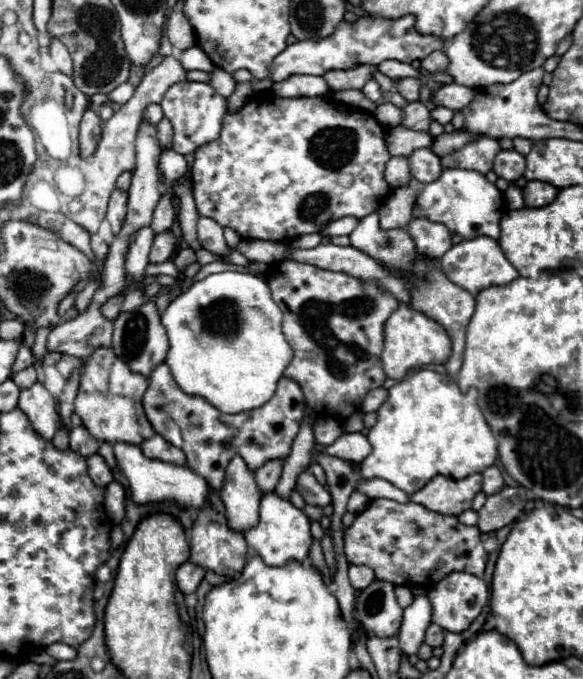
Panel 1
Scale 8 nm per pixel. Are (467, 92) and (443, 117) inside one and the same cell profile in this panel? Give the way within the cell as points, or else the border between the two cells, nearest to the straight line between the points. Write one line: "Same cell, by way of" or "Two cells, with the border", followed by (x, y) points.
Two cells, with the border (431, 107), (448, 107), (449, 109), (452, 109), (456, 112)

